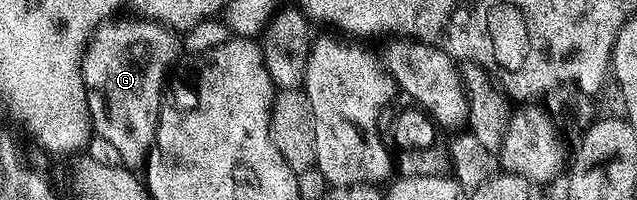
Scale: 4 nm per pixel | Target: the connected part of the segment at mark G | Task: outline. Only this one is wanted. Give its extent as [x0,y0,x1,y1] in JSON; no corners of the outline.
[82,18,180,170]

